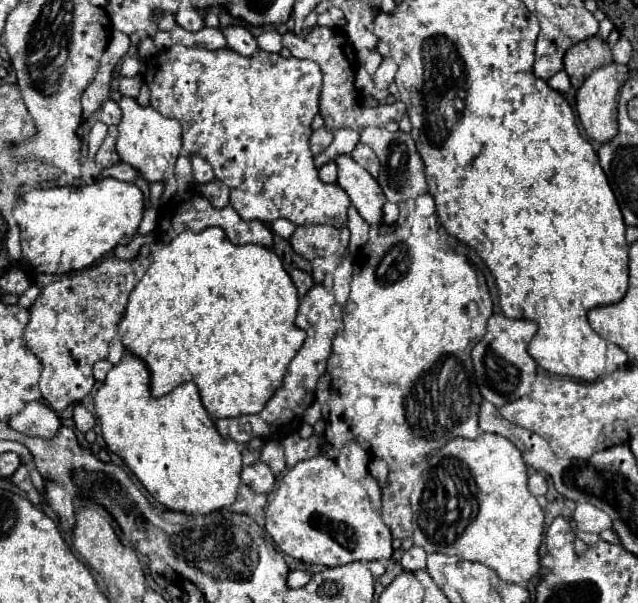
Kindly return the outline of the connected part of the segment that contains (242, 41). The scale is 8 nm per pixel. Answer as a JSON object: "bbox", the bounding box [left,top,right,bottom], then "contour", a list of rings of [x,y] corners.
{"bbox":[223,26,259,56],"contour":[[[231,26],[223,30],[225,38],[227,38],[227,46],[231,50],[235,50],[241,56],[253,56],[253,52],[259,50],[257,38],[243,26]]]}

